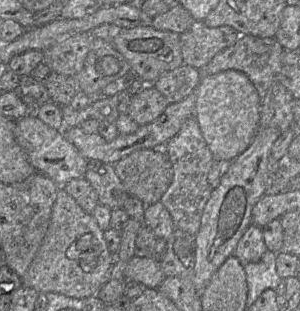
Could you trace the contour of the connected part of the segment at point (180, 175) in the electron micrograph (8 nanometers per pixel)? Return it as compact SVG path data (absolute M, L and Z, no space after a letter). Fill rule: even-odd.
M196 116L188 118L178 133L169 139L162 149L172 163L173 179L160 202L170 213L174 230L180 229L197 236L203 209L213 190L208 183L208 173L215 161L201 134Z

